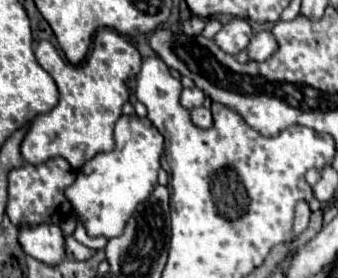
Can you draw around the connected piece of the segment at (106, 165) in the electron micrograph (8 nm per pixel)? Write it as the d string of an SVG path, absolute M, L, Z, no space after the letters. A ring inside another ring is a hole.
M122 115L114 127L114 139L116 139L114 151L98 153L96 157L92 157L78 171L76 181L66 189L66 199L70 201L70 205L76 213L76 221L80 221L84 225L84 229L90 237L104 235L104 237L112 239L112 237L122 235L122 231L126 227L126 219L130 219L130 215L134 213L134 207L142 199L148 199L150 191L154 191L158 171L160 171L160 155L164 149L164 137L158 133L158 129L152 125L150 119L138 117L138 115Z

